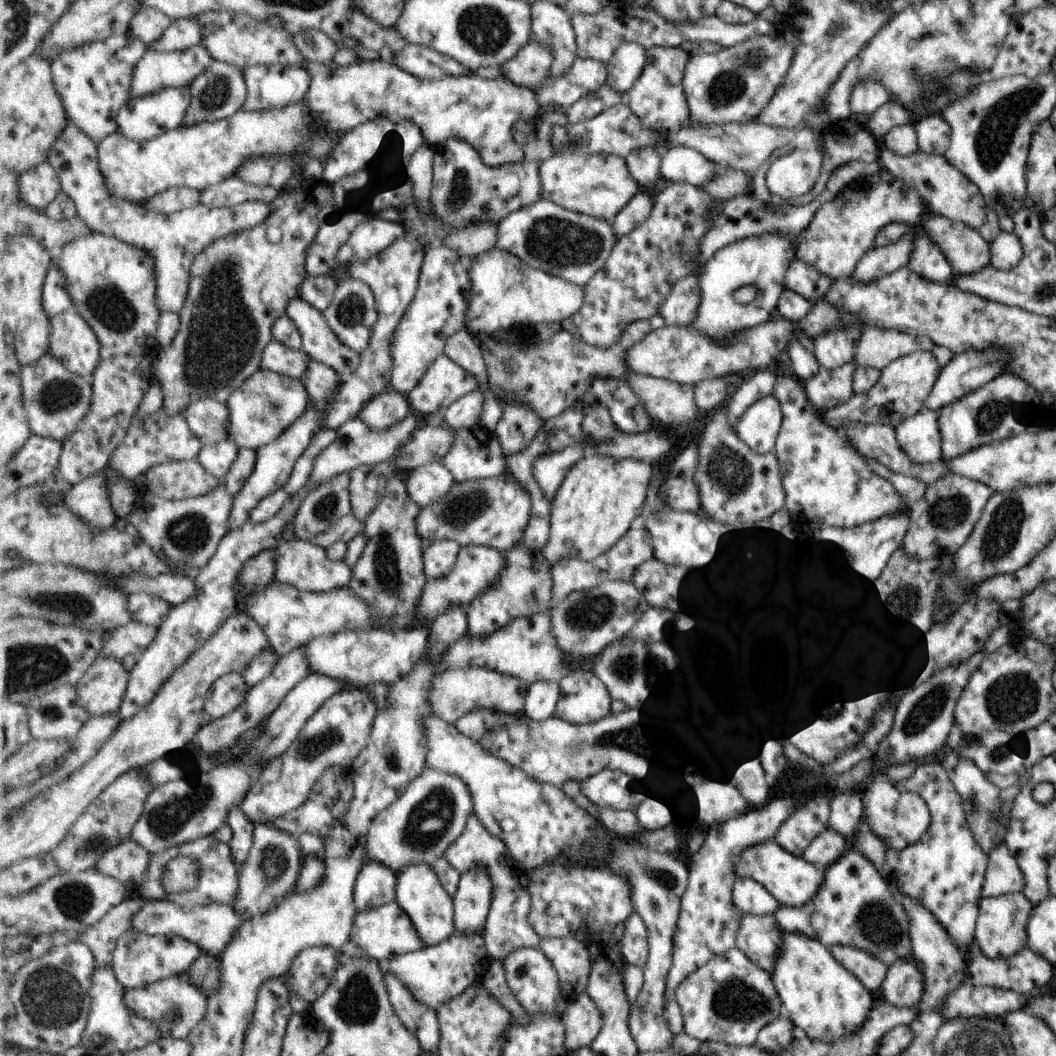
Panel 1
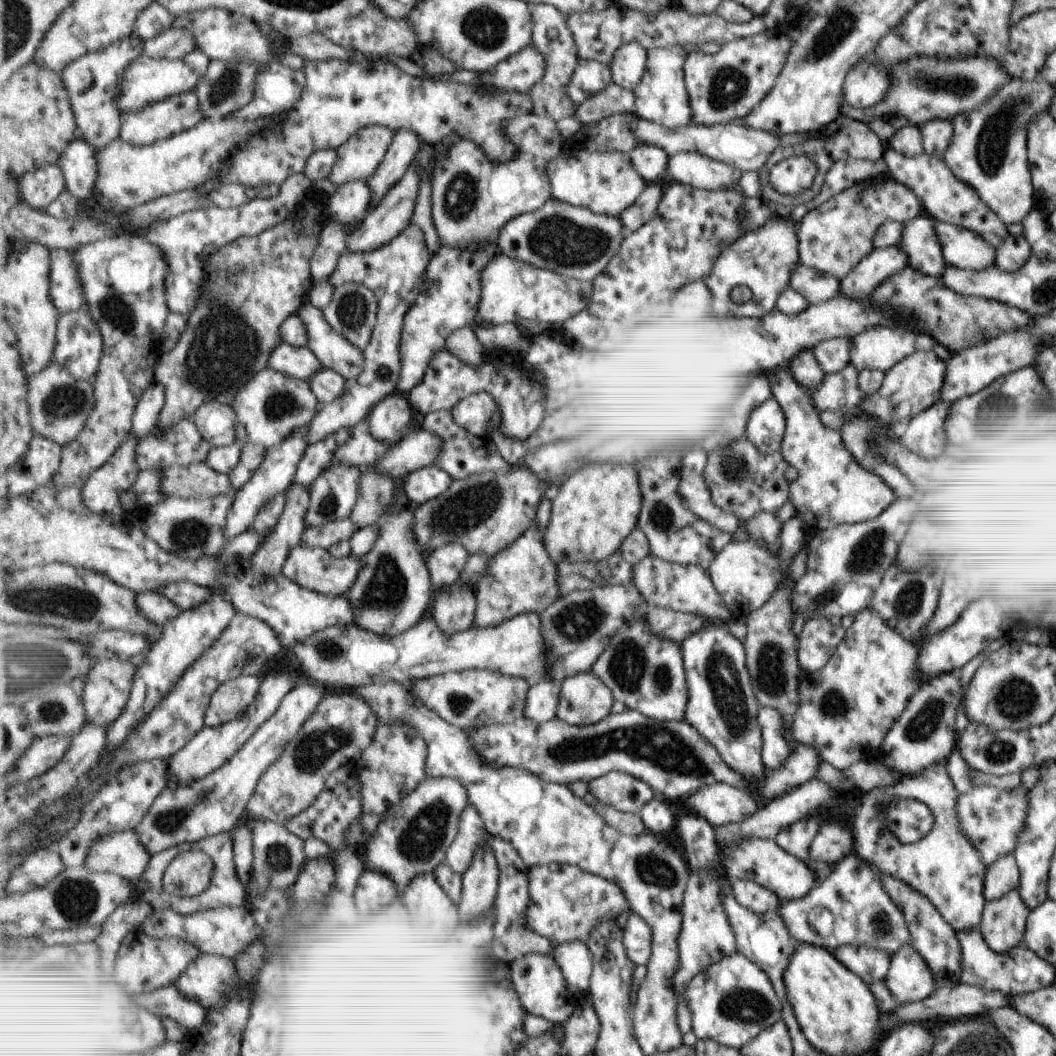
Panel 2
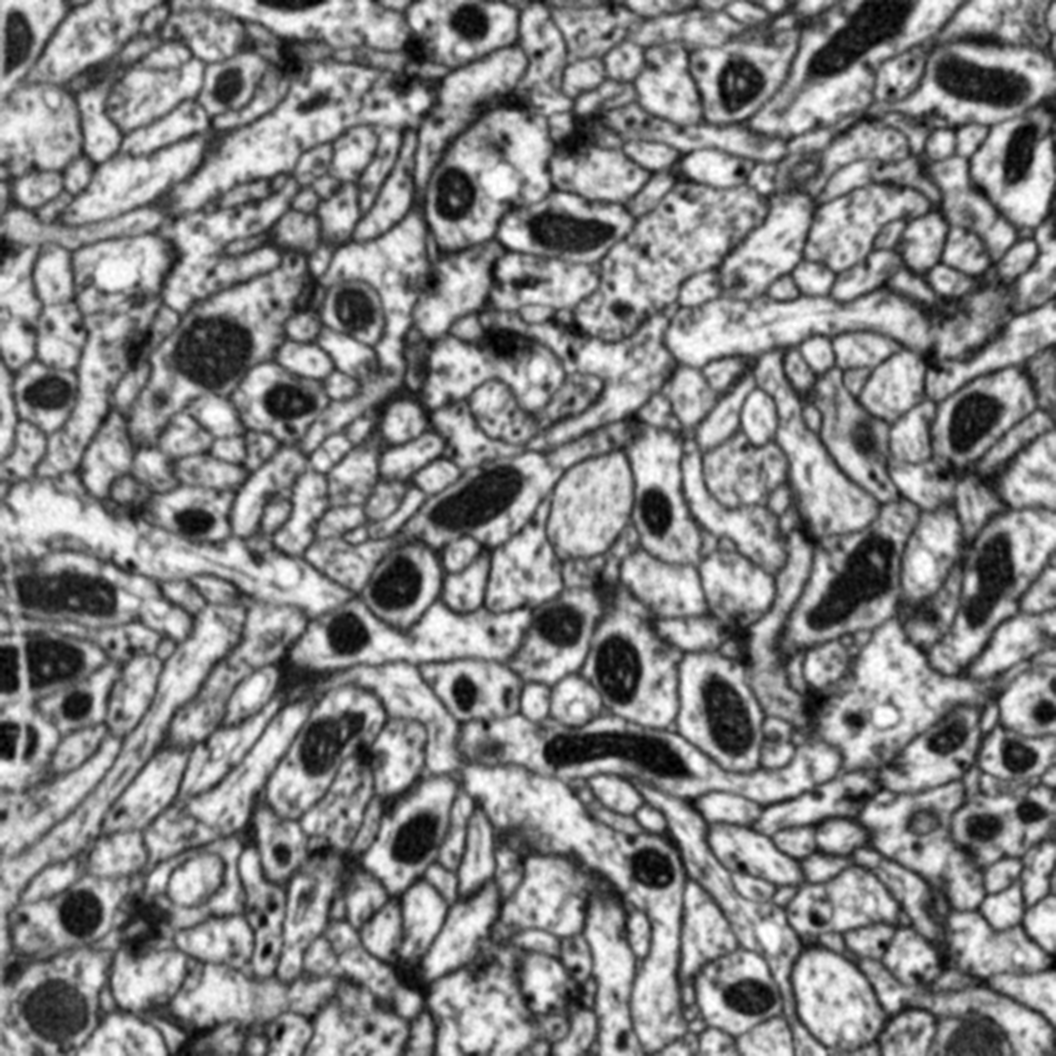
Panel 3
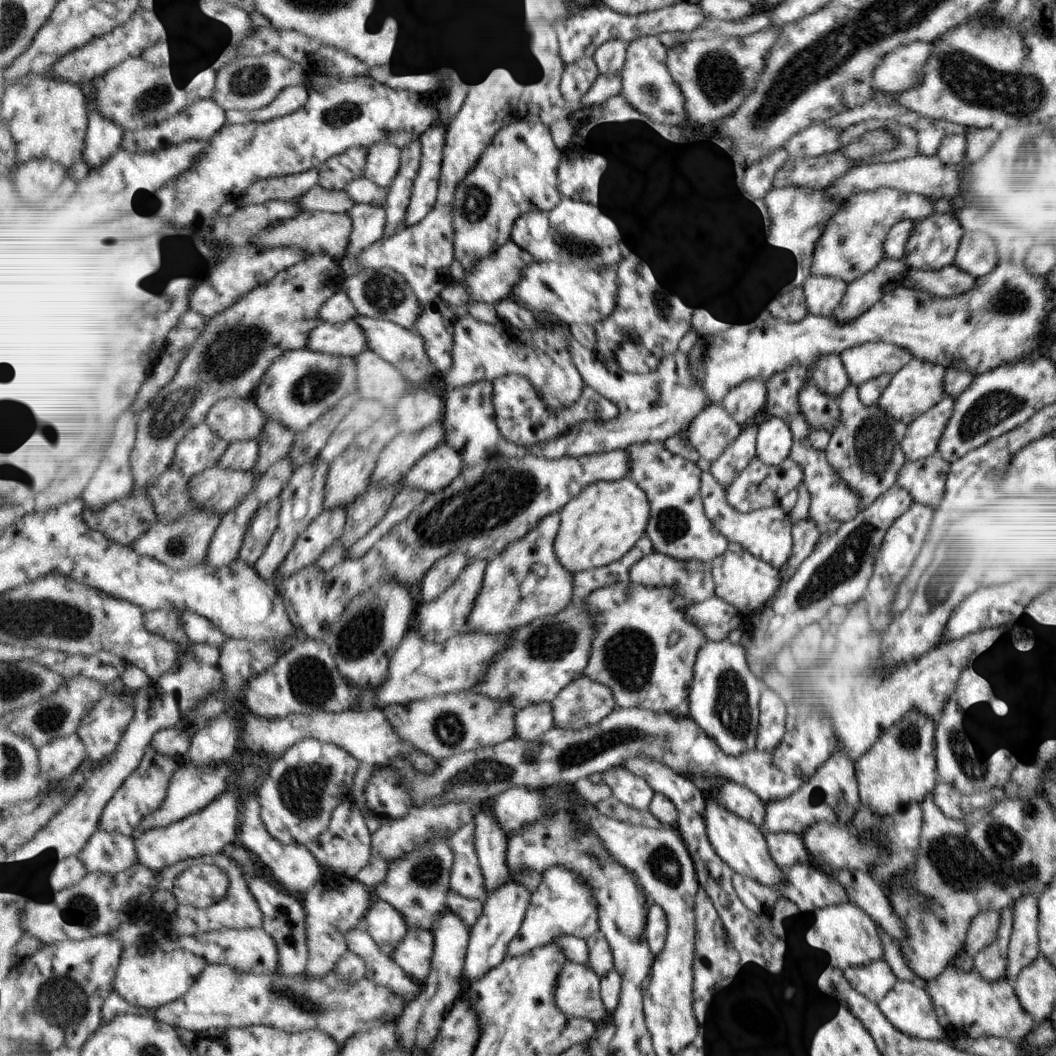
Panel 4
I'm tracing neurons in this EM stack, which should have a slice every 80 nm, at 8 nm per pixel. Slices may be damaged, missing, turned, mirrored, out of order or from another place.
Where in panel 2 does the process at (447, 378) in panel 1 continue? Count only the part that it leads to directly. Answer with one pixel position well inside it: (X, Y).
(521, 393)

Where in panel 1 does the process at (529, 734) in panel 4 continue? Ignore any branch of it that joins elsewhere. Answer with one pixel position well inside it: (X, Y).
(543, 698)

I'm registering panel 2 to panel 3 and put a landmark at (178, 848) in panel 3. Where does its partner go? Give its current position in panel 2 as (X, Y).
(172, 843)

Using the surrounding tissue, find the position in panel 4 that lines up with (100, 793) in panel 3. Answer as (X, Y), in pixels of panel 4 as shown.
(80, 801)

